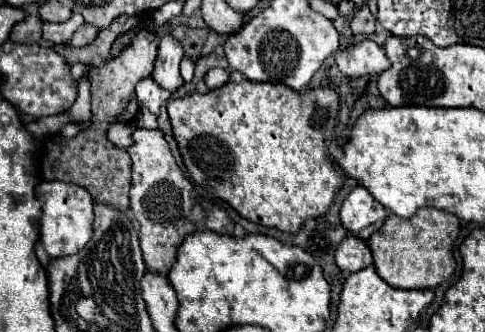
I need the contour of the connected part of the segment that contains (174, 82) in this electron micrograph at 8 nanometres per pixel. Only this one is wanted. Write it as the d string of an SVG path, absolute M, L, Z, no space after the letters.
M165 34L159 42L159 54L155 60L155 70L153 70L155 82L175 92L183 84L183 78L179 76L179 62L183 60L183 56L185 52L183 52L181 42L175 36Z

